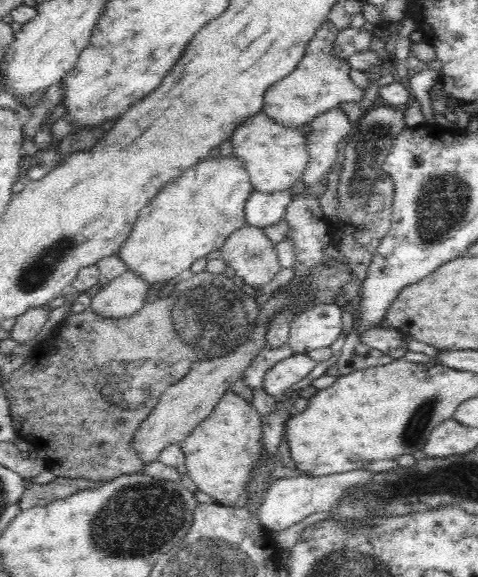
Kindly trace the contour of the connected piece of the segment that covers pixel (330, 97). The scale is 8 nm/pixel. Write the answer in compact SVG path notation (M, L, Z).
M329 19L322 22L308 42L299 66L289 76L281 78L265 92L262 112L271 121L287 128L305 129L316 117L330 112L333 108L340 108L345 102L359 103L363 99L365 91L351 81L351 69L347 60L338 58L332 52L333 42L339 32Z

